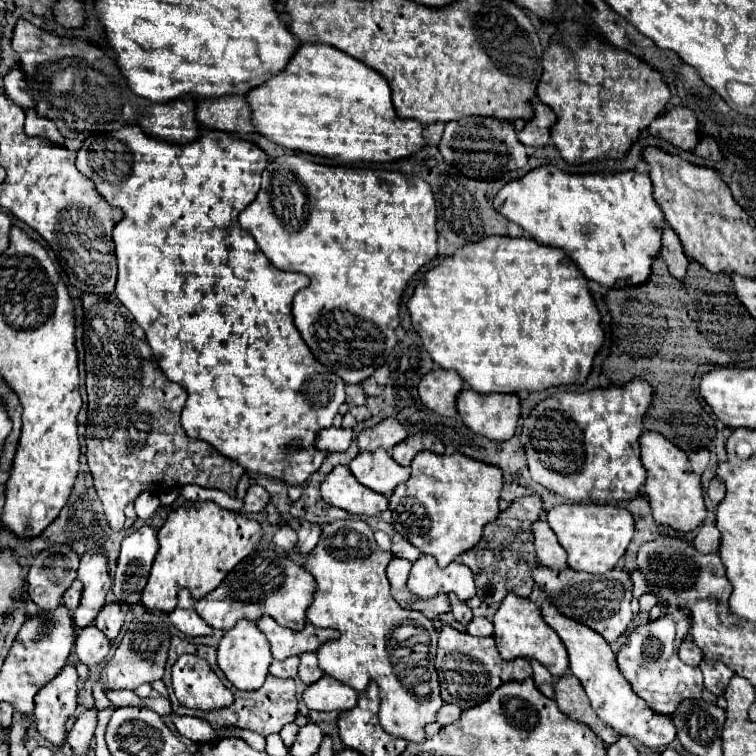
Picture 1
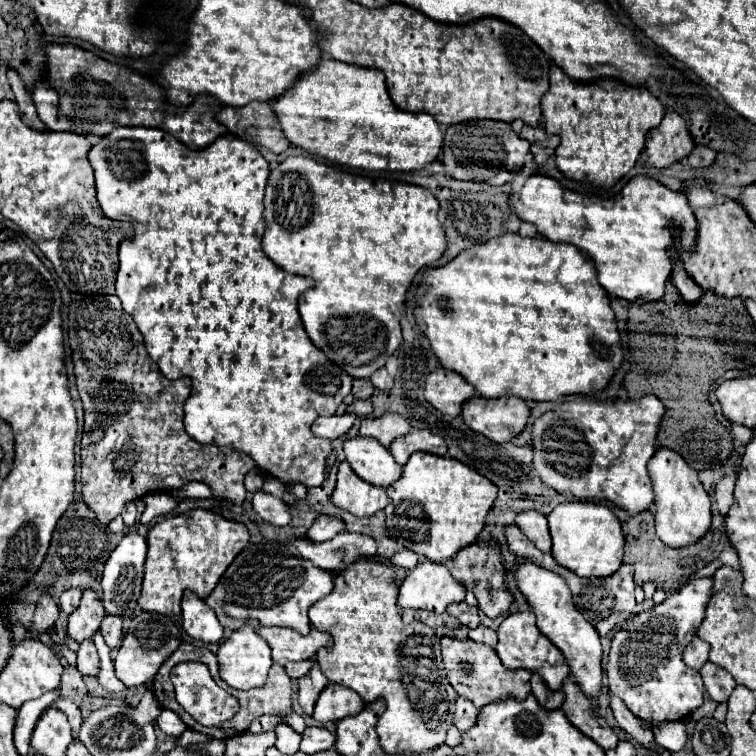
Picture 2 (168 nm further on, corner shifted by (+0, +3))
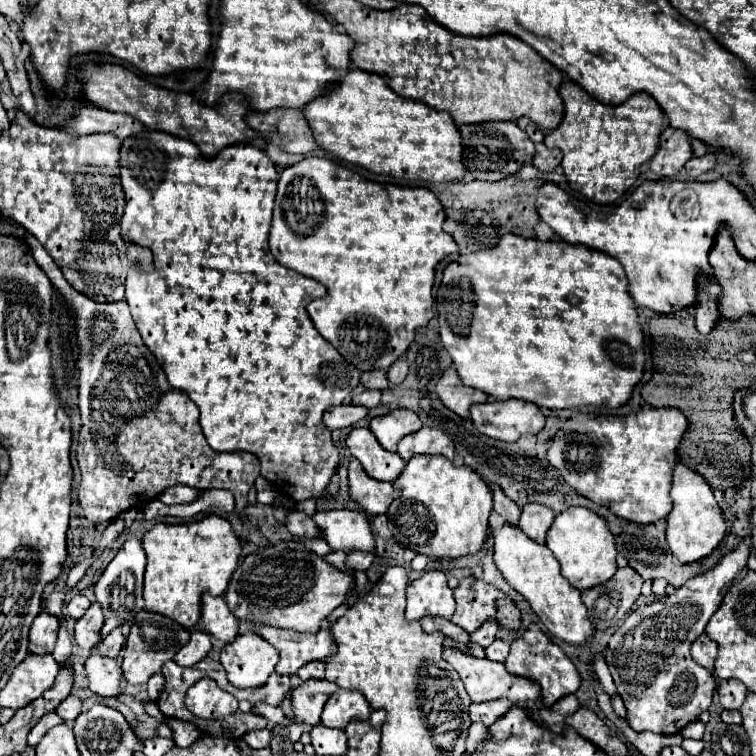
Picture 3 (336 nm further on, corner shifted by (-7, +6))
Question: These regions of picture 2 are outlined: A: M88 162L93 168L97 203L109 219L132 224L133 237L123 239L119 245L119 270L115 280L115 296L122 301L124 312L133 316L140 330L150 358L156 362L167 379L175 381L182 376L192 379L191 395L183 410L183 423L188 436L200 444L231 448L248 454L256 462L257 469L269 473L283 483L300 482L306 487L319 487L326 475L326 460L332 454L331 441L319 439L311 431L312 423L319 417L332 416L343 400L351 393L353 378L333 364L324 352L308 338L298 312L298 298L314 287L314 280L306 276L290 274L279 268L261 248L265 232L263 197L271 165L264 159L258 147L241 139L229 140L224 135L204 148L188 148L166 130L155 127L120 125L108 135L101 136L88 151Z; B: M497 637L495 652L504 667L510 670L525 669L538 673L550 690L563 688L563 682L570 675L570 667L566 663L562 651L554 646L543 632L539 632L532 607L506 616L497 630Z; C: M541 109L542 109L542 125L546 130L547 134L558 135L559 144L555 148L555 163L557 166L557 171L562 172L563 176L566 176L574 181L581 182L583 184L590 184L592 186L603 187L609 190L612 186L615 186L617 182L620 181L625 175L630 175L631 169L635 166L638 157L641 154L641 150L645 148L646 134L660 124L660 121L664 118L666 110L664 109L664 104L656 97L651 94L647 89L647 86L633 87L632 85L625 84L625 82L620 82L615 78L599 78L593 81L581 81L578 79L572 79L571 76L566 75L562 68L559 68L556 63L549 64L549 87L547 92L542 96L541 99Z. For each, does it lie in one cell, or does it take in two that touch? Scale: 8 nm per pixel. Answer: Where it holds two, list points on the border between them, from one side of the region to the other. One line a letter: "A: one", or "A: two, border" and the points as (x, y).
A: one
B: one
C: one

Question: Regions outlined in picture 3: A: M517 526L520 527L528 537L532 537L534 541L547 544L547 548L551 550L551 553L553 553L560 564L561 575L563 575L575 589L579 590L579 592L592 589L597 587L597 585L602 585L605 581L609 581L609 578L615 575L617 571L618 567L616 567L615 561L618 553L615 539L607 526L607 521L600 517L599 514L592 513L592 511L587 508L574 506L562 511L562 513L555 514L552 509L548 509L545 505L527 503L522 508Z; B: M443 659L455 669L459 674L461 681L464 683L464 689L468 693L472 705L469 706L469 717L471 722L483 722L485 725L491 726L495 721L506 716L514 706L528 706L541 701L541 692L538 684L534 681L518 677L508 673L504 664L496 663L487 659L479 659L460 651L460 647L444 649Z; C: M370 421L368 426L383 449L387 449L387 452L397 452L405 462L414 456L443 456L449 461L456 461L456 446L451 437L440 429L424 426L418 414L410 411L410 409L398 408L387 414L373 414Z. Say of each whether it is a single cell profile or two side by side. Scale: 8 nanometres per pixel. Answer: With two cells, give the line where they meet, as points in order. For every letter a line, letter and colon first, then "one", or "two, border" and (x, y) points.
A: two, border (556, 514), (546, 533), (546, 543)
B: two, border (472, 703), (506, 698), (515, 705)
C: two, border (423, 425), (411, 434), (407, 434), (397, 444), (397, 451)

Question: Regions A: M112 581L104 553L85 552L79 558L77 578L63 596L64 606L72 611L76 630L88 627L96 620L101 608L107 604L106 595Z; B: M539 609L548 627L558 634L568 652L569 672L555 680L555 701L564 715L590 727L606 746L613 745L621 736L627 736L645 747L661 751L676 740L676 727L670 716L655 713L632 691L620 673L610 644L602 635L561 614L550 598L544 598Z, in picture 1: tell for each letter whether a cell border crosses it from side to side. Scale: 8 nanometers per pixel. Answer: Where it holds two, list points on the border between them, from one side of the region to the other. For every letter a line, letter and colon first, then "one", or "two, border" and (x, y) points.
A: two, border (77, 577), (81, 582), (82, 588), (79, 602), (73, 612)
B: two, border (569, 672), (580, 683), (595, 714), (620, 736)

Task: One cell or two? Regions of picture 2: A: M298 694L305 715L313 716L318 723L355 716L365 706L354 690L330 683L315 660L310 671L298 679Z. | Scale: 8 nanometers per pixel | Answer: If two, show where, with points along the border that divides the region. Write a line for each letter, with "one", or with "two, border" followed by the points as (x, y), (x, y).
A: two, border (330, 683), (319, 692), (311, 714)

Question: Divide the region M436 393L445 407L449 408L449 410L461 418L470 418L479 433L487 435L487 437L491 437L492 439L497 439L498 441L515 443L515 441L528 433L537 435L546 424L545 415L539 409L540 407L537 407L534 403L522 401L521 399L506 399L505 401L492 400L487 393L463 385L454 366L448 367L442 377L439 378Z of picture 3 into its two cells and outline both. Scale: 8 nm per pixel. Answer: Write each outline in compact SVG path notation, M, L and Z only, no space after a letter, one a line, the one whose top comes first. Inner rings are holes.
M454 366L448 367L439 378L436 393L445 407L464 419L470 418L470 408L473 404L486 403L491 399L487 393L463 385Z
M490 399L471 406L470 420L482 435L515 443L523 435L537 435L545 427L546 417L539 408L521 399Z

